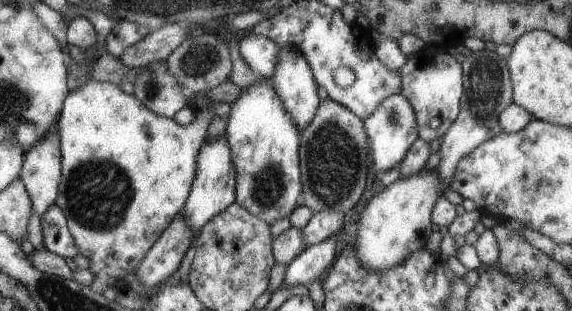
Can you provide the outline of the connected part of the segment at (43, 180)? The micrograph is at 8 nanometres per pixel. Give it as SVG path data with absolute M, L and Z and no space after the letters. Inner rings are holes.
M57 123L47 132L43 141L37 142L25 153L25 159L21 166L20 179L24 183L26 192L30 197L33 213L42 217L52 205L55 205L61 185L61 150Z

